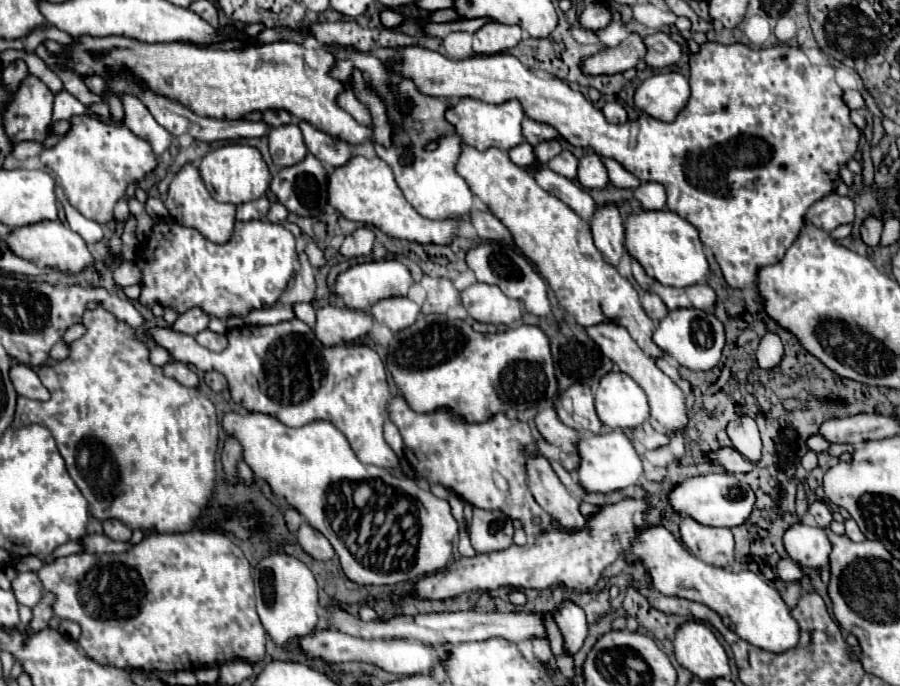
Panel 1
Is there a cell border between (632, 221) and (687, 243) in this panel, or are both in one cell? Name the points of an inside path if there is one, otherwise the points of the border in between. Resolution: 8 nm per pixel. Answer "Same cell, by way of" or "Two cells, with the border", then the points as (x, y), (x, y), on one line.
Same cell, by way of (643, 232), (682, 248)

